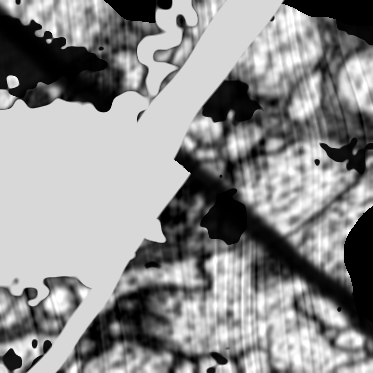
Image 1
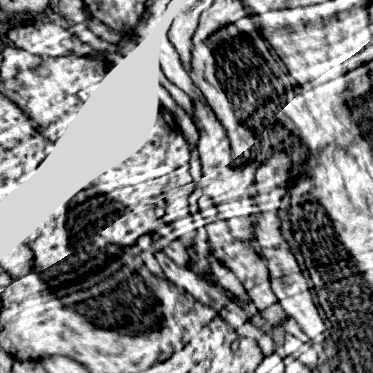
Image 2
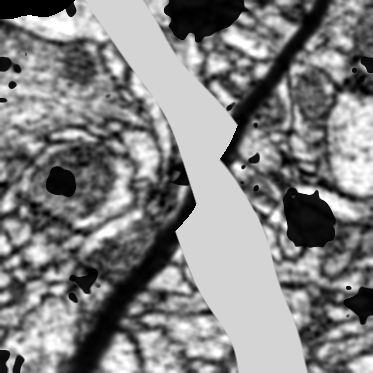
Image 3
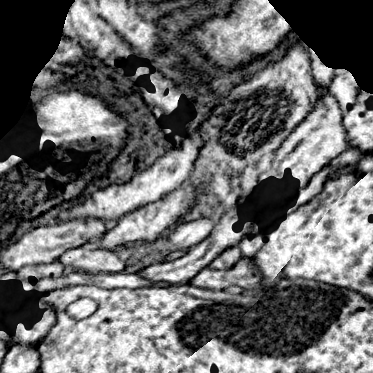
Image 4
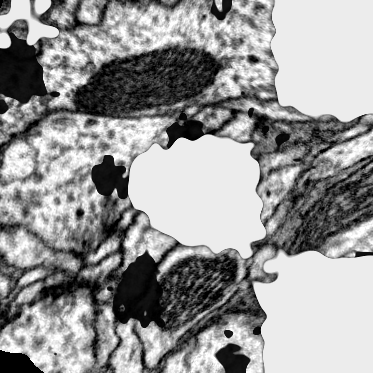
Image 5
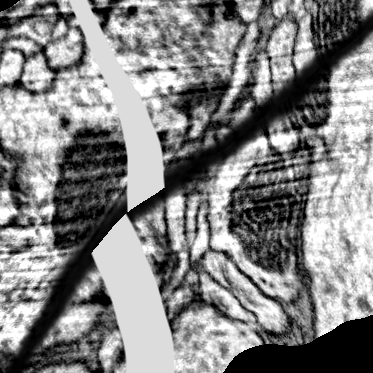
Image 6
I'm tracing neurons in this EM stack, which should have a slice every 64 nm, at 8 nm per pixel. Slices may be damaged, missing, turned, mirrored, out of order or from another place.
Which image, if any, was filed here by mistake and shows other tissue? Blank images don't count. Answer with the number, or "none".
3

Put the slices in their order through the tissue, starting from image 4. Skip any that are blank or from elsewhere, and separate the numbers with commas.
4, 5, 2, 6, 1

